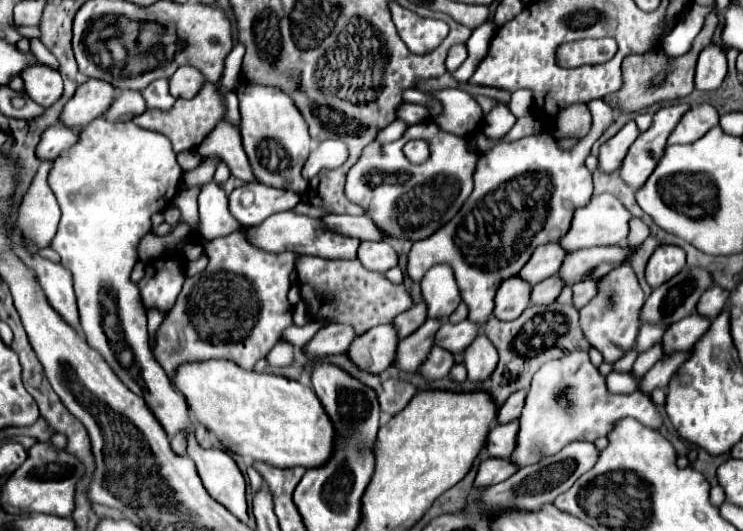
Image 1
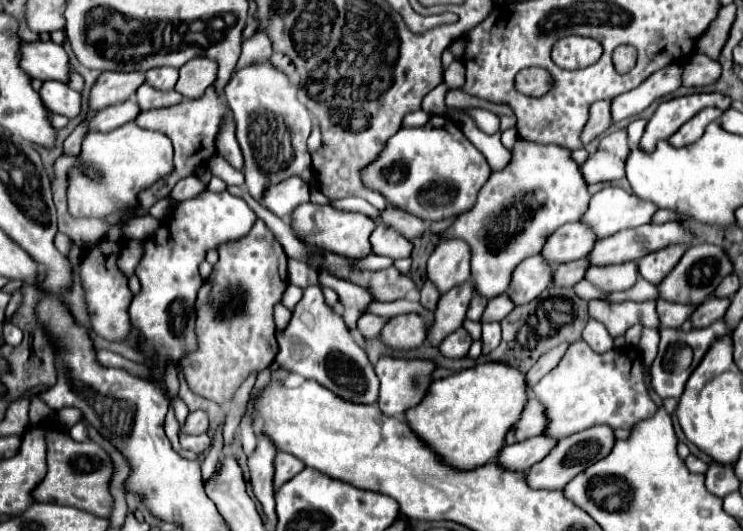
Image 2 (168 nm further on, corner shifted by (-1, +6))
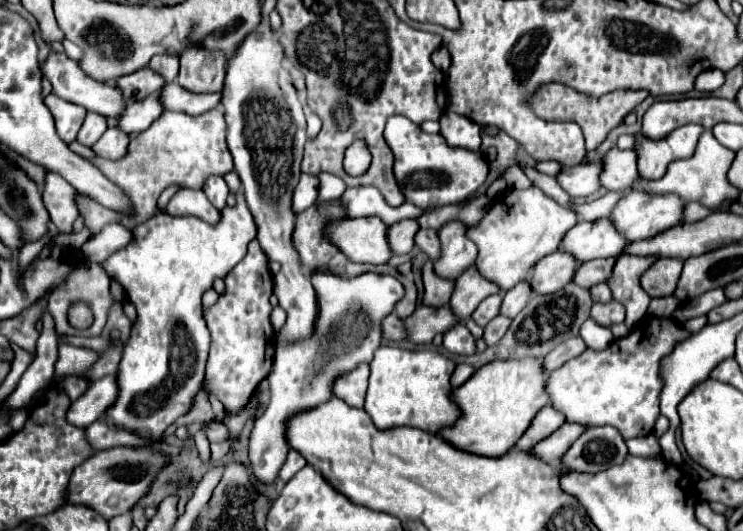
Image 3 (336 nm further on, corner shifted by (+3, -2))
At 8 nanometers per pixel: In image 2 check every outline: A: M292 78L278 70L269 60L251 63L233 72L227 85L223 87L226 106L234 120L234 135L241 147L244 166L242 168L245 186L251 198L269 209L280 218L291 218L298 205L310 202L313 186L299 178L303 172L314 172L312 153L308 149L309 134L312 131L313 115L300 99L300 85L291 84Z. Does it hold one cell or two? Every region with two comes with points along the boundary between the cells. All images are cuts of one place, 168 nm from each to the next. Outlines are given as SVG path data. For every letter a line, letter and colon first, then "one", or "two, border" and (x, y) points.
A: two, border (298, 176), (293, 175), (272, 184), (264, 192), (260, 202)

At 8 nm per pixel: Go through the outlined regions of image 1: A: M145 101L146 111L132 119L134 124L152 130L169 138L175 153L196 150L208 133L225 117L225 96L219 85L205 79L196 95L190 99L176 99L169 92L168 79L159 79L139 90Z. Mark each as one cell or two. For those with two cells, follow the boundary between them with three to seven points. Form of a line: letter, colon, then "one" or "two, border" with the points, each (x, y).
A: two, border (176, 99), (169, 109), (146, 109)

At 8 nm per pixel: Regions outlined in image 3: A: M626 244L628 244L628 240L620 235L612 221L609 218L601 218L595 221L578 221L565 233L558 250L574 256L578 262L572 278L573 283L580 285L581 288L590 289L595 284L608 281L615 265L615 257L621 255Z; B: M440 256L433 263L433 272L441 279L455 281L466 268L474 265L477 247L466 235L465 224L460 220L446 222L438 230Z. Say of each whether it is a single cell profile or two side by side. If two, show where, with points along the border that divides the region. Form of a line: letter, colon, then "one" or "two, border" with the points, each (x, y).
A: two, border (614, 258), (612, 256), (599, 257), (578, 263)
B: one

